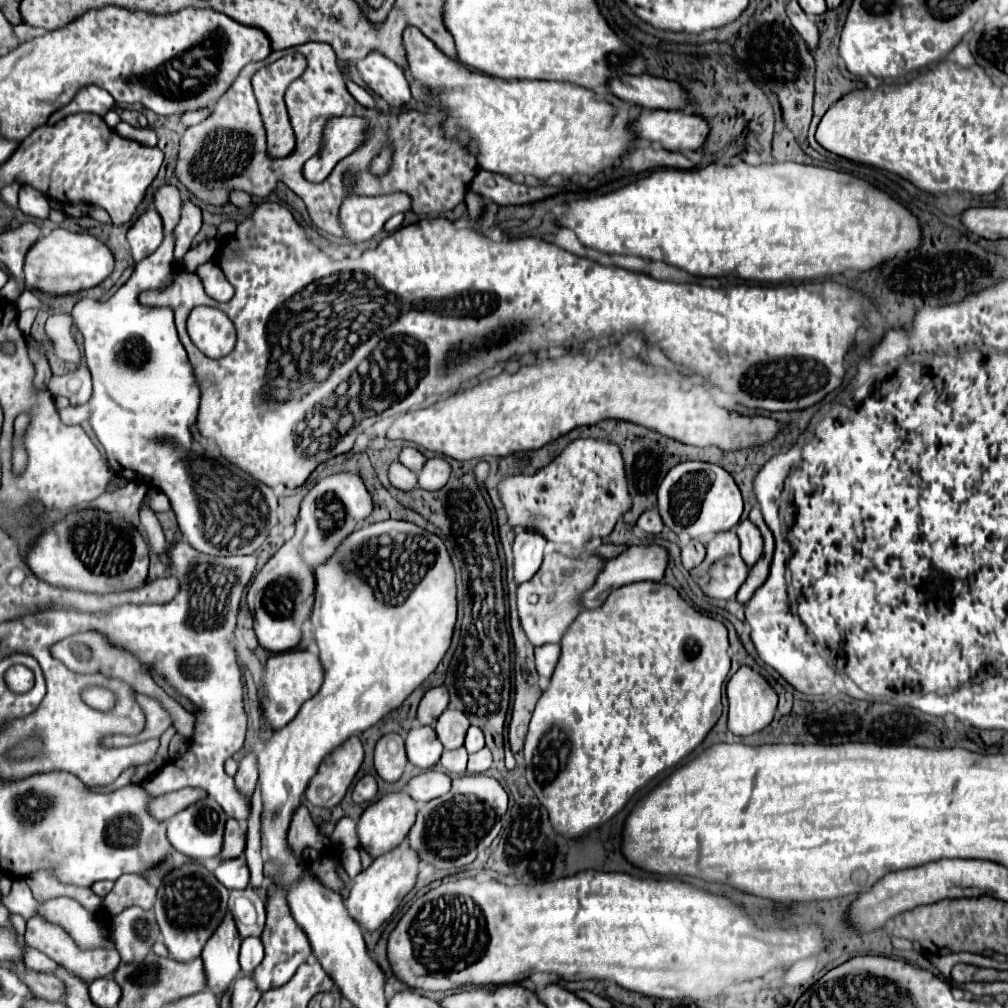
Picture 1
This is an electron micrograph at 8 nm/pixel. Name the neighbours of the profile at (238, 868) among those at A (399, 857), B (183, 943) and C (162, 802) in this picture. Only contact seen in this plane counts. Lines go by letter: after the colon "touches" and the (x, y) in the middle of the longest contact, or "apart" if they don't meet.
A: apart
B: touches (219, 880)
C: apart

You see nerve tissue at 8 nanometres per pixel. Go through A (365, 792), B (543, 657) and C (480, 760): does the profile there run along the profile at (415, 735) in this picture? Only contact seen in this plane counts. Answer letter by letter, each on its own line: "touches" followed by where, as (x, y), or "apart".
A: apart
B: apart
C: apart

